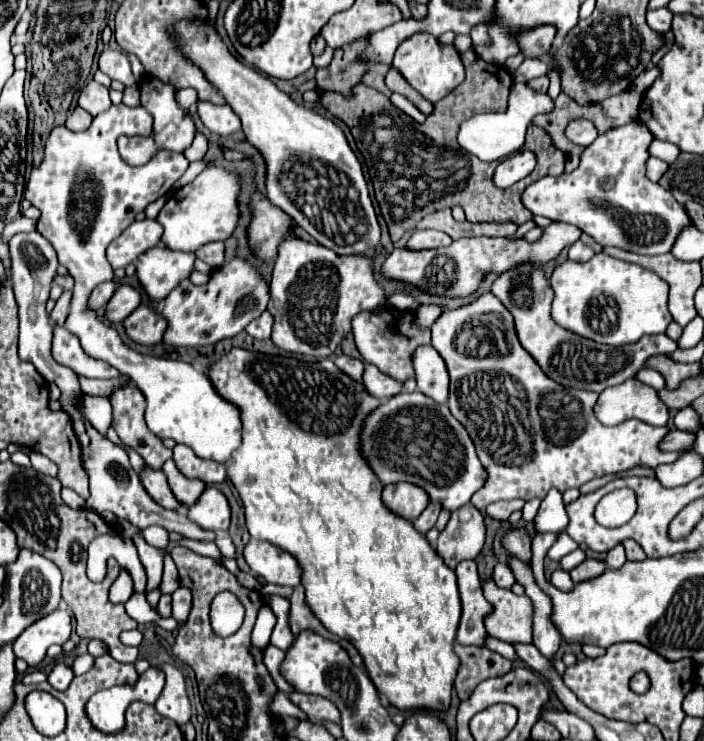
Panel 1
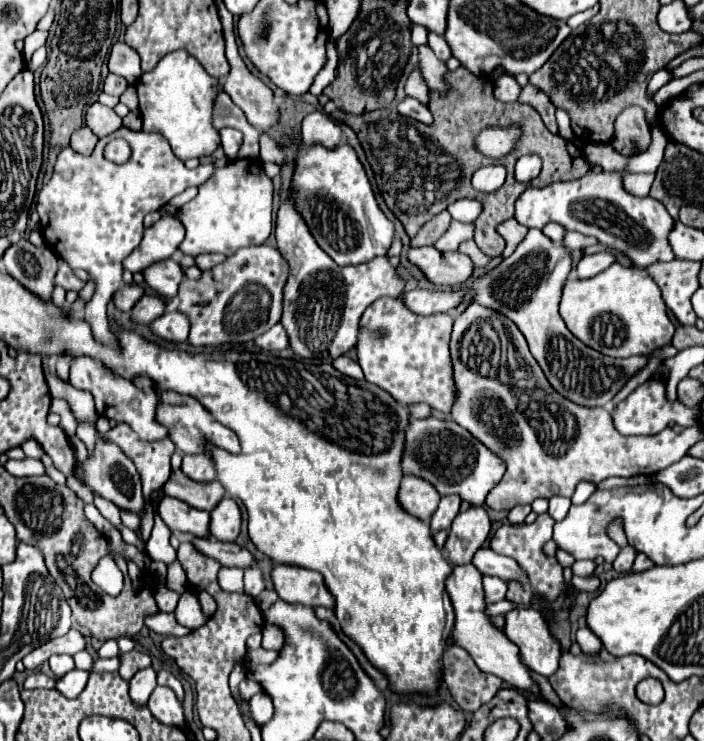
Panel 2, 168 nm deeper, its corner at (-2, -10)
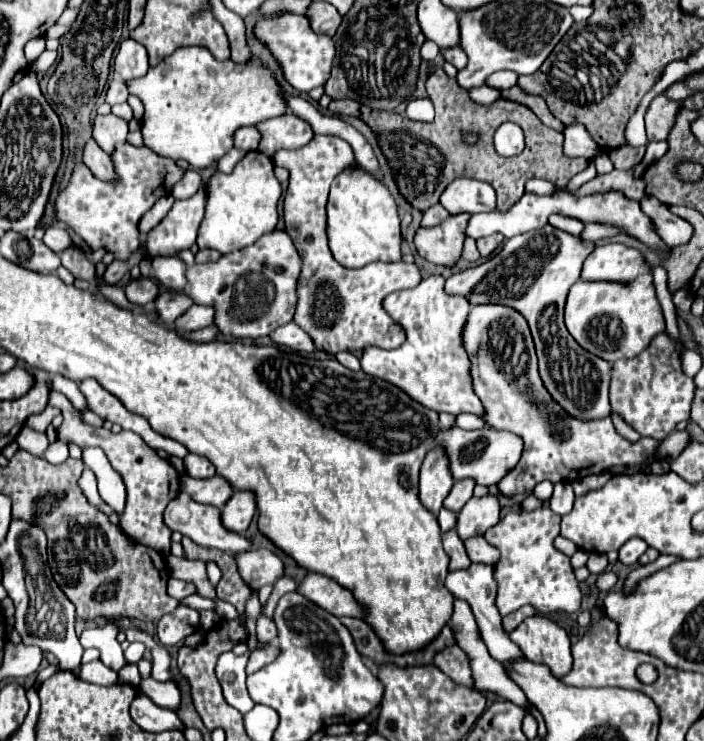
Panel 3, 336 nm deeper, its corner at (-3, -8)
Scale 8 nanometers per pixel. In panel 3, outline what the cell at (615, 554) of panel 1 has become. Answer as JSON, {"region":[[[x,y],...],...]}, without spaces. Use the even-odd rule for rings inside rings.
{"region":[[[631,538],[631,540],[627,540],[621,546],[621,550],[619,550],[619,562],[625,564],[625,566],[631,566],[631,564],[635,564],[639,560],[639,556],[645,550],[647,550],[647,546],[645,546],[645,542],[641,538]]]}

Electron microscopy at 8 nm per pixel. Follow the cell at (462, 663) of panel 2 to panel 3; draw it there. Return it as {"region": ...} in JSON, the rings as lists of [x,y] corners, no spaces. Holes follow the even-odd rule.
{"region":[[[447,646],[443,652],[439,652],[439,654],[435,656],[433,664],[435,664],[445,676],[449,676],[453,682],[475,690],[473,672],[471,672],[471,666],[469,666],[469,656],[467,656],[459,646]]]}

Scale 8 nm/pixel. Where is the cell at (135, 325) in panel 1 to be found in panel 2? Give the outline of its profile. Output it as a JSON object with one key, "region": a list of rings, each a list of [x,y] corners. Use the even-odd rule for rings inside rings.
{"region":[[[178,310],[176,312],[166,312],[164,316],[160,316],[158,320],[152,322],[152,330],[154,330],[154,334],[158,334],[164,340],[184,342],[188,338],[188,332],[190,332],[188,316],[184,316]]]}

